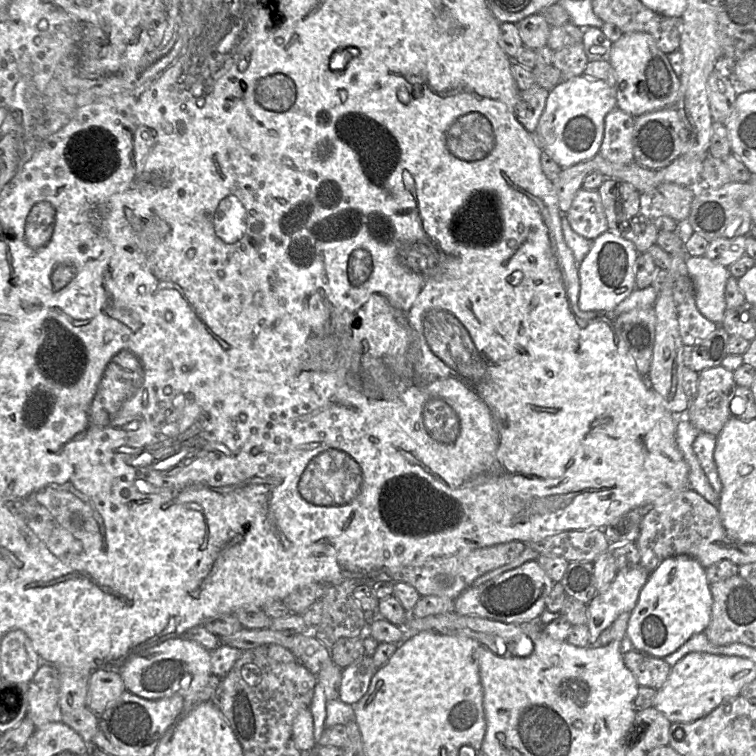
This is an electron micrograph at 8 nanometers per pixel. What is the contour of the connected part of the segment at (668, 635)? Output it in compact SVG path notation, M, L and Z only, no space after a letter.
M690 556L665 559L650 573L627 625L627 636L634 649L664 658L679 649L693 635L709 625L713 598L705 568Z

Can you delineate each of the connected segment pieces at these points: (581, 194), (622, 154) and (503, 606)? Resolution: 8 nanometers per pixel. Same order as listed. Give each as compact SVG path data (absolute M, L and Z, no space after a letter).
M581 187L565 216L577 234L591 241L608 231L604 207L597 190Z
M614 108L604 121L604 136L599 155L610 163L626 165L634 162L633 135L635 117Z
M535 560L528 561L479 586L470 586L455 599L455 612L505 624L536 622L546 609L546 600L553 586L553 580L539 563Z

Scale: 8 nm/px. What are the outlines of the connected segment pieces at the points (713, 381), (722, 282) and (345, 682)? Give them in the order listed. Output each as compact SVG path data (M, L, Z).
M721 365L701 371L695 400L687 408L690 423L717 436L730 419L729 403L736 387L733 372Z
M704 255L688 256L685 268L694 287L697 309L708 320L720 325L726 309L724 291L730 276L728 268L712 262Z
M364 656L342 670L339 700L355 705L366 694L376 673L372 656Z

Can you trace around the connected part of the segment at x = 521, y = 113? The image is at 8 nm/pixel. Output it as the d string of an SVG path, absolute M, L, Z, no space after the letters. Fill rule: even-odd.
M536 82L519 93L516 115L519 122L531 134L535 133L540 116L545 109L548 94L549 91L540 87Z

